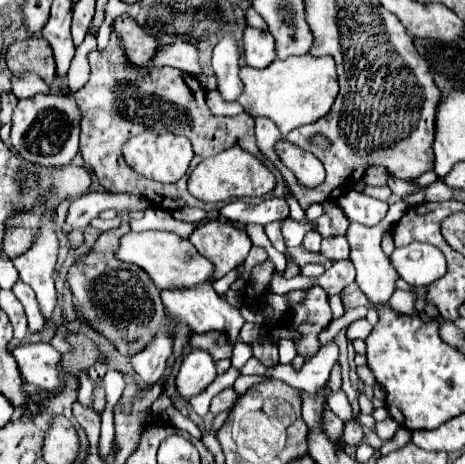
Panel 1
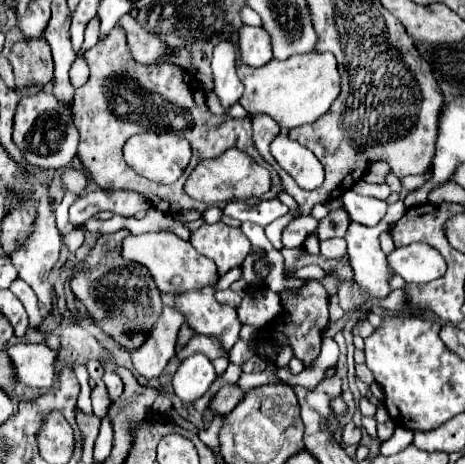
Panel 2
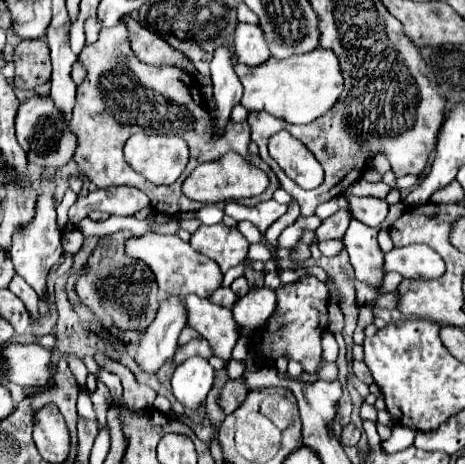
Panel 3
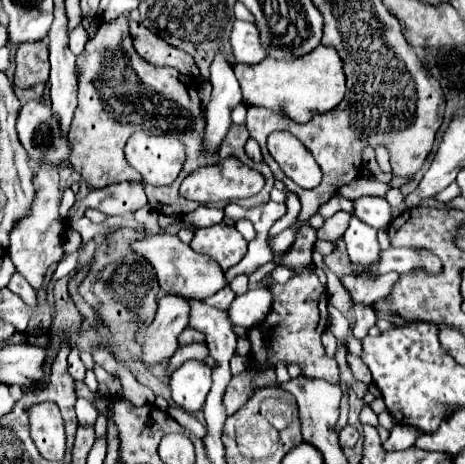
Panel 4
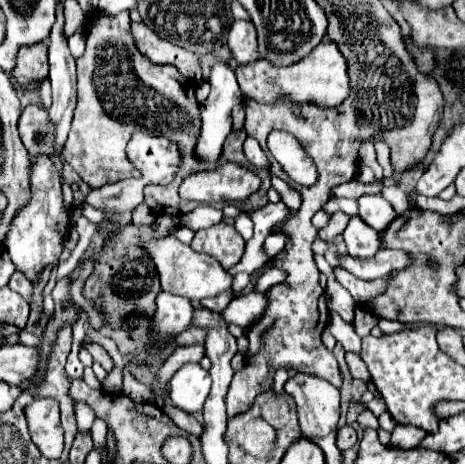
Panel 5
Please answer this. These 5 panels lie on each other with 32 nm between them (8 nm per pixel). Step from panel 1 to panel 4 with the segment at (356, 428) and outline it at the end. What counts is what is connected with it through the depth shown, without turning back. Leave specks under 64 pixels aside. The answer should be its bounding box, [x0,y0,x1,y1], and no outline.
[340,424,360,448]

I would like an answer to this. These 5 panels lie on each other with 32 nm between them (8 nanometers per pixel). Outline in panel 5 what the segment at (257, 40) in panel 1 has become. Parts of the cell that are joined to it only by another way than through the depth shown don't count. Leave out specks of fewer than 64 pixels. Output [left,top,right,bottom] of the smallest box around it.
[228,20,262,64]

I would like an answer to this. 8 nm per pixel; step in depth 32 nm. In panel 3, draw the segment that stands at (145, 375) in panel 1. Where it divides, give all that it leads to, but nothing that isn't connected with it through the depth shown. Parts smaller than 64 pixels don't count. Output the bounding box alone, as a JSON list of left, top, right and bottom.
[134,300,186,374]

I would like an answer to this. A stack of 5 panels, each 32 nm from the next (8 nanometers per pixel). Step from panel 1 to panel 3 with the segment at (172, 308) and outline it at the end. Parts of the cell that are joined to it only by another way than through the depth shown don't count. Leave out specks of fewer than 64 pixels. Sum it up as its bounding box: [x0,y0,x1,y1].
[180,296,240,360]

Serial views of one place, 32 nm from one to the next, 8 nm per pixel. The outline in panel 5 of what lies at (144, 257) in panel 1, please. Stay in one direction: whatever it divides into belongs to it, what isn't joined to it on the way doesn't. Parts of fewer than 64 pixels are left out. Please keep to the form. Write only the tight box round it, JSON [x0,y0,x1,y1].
[142,234,232,302]

